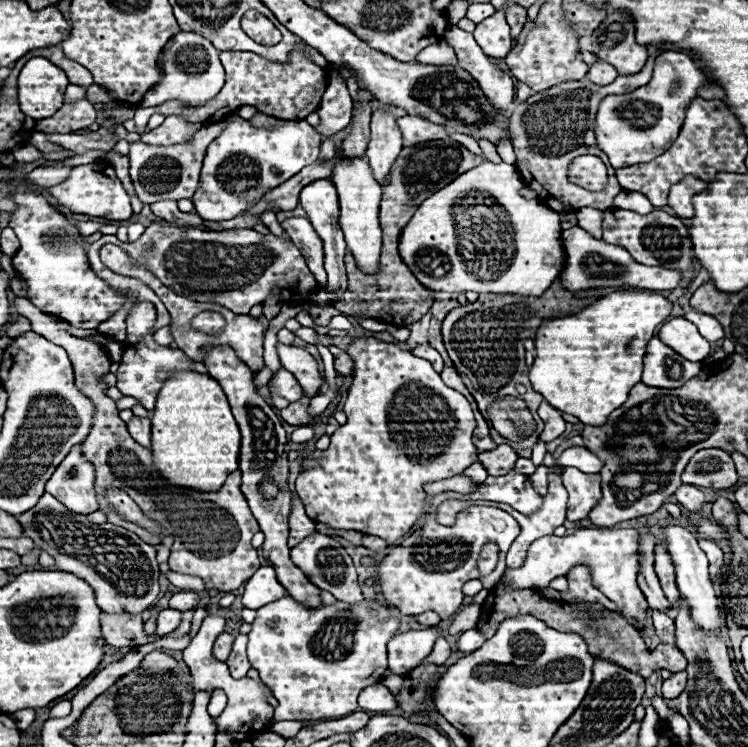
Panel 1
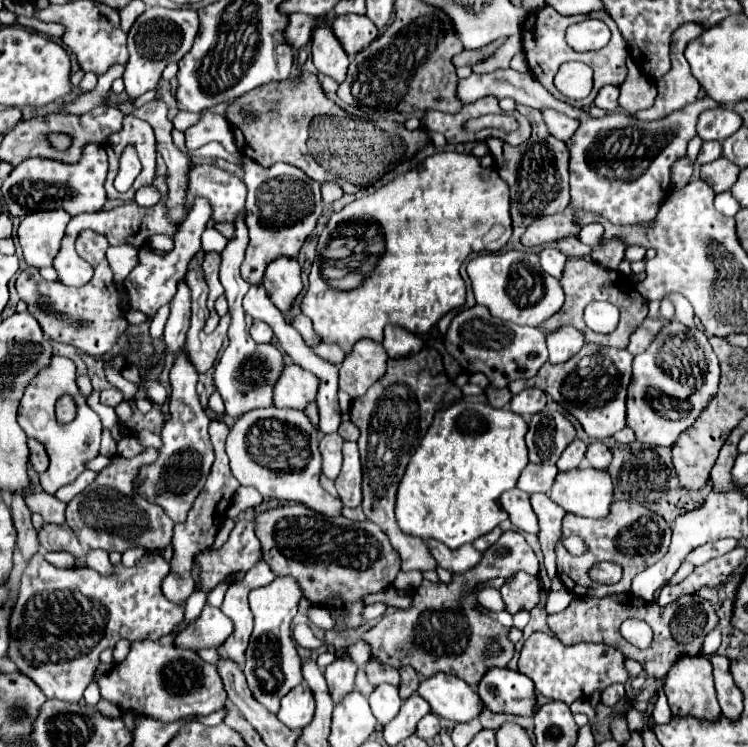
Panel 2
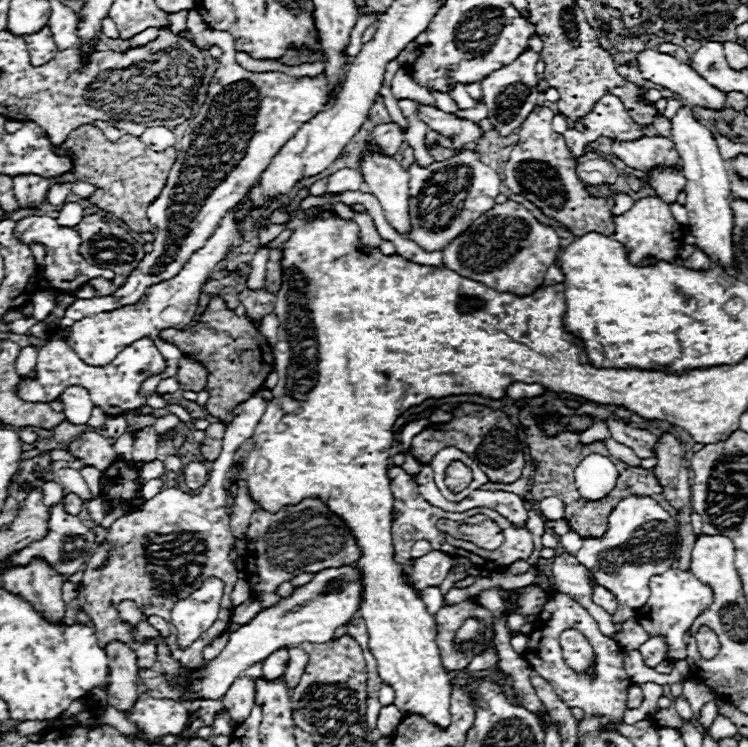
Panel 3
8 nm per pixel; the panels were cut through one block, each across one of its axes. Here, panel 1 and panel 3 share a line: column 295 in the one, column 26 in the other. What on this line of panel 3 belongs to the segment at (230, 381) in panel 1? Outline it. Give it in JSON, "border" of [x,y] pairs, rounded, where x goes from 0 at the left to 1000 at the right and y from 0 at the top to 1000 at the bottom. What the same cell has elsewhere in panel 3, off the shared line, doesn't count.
{"border":[[[56,747],[40,750],[35,758],[8,760],[3,766],[3,784],[37,803],[51,819],[67,833],[80,833],[86,827],[88,809],[83,806],[86,771],[72,766],[67,755]]]}

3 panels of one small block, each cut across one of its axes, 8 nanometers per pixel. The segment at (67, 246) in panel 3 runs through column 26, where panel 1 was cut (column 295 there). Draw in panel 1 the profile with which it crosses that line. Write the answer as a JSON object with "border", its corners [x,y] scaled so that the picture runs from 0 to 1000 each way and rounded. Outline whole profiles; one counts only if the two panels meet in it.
{"border":[[[385,292],[374,303],[390,319],[390,324],[401,332],[401,337],[409,345],[409,353],[417,361],[417,367],[422,369],[422,375],[436,375],[430,321],[420,311],[417,300],[409,292]]]}

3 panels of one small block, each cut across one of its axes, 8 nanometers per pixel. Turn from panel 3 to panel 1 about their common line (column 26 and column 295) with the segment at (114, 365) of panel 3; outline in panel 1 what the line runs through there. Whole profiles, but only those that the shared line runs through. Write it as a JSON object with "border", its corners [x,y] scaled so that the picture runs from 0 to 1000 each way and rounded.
{"border":[[[380,493],[366,503],[364,509],[364,522],[372,525],[377,533],[382,533],[385,538],[396,538],[404,533],[404,519],[398,514],[398,509],[393,509],[393,503],[388,498],[382,498]]]}

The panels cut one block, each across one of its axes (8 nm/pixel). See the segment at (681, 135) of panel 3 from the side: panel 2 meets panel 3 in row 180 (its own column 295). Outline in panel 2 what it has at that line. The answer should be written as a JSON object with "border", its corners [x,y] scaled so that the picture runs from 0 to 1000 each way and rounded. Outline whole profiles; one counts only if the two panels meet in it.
{"border":[[[409,916],[390,921],[372,950],[372,964],[390,977],[404,977],[420,959],[420,932]]]}

